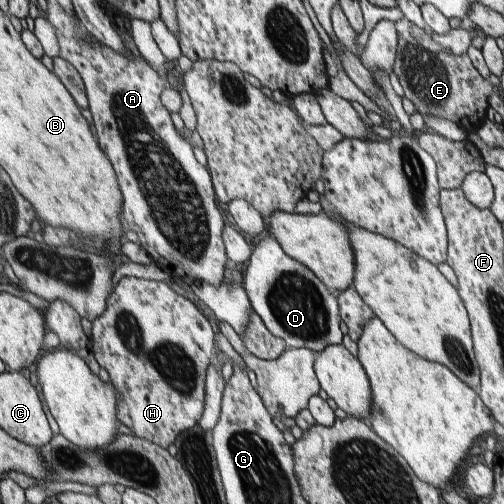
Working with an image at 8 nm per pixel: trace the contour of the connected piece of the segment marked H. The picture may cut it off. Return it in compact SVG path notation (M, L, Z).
M124 276L115 287L110 299L108 300L107 310L99 319L92 321L92 332L90 332L90 351L94 355L94 359L98 361L101 368L104 368L110 375L110 381L119 389L120 404L119 404L119 418L120 423L128 426L134 435L139 438L144 438L153 444L161 447L162 450L168 449L171 444L174 445L176 438L194 426L199 425L202 419L204 404L206 403L206 382L208 364L210 364L210 356L214 350L214 330L210 326L210 322L200 314L200 310L194 306L192 302L188 302L186 296L174 292L168 283L156 282L156 280L144 280L142 278L135 278L134 276Z

